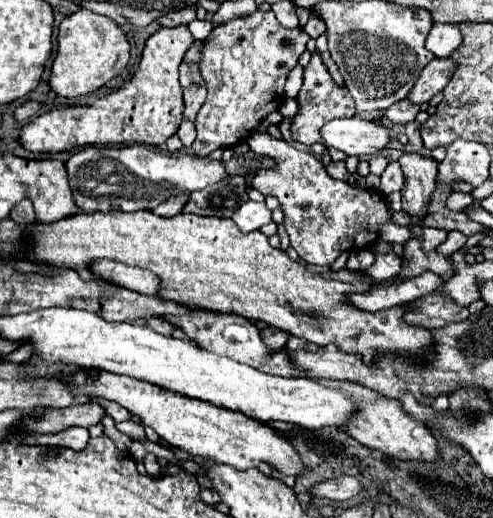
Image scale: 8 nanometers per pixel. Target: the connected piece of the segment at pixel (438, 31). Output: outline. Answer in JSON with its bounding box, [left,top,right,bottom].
[425,23,461,57]

